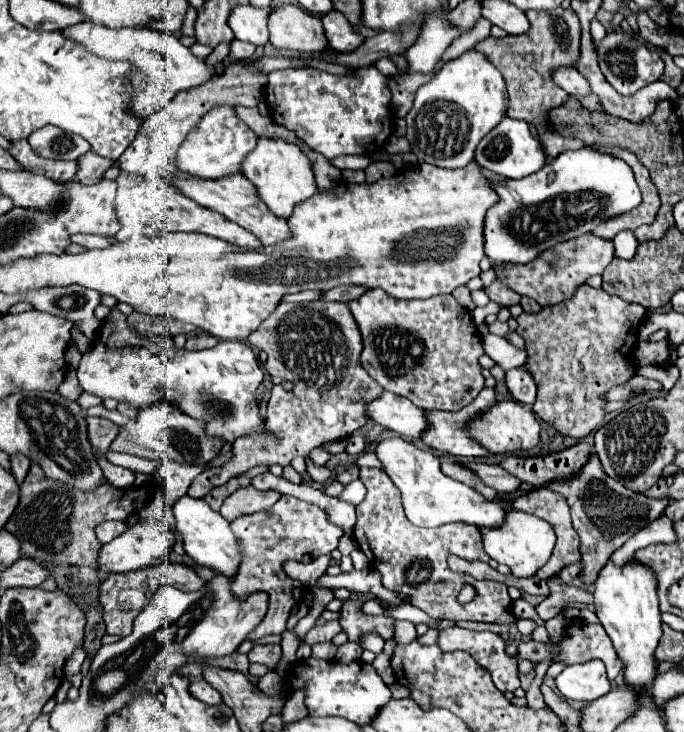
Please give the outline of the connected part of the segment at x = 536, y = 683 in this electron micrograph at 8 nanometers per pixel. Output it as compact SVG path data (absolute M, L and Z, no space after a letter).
M537 664L537 668L539 668L539 670L537 670L535 680L533 680L531 688L525 692L525 698L527 698L527 708L531 708L531 710L538 710L545 706L545 704L543 704L543 694L541 694L541 690L539 690L539 686L541 686L541 682L543 682L543 672L545 672L545 668L547 668L547 666Z

